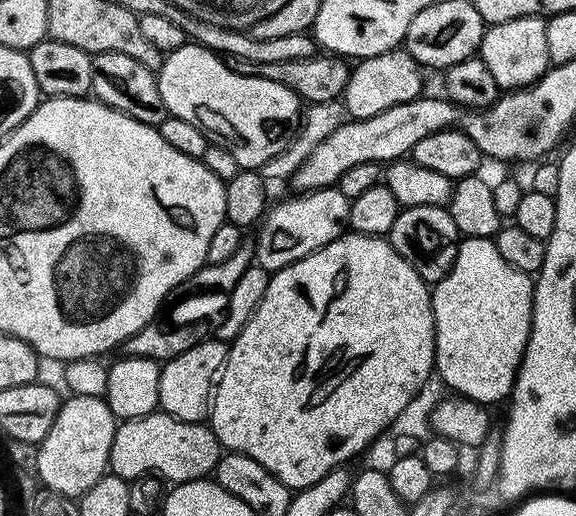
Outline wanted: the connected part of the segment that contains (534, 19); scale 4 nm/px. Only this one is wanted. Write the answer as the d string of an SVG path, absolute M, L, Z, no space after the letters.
M525 16L489 25L482 35L480 55L484 66L488 66L492 73L492 78L496 78L499 89L529 88L551 67L546 20L540 16Z

